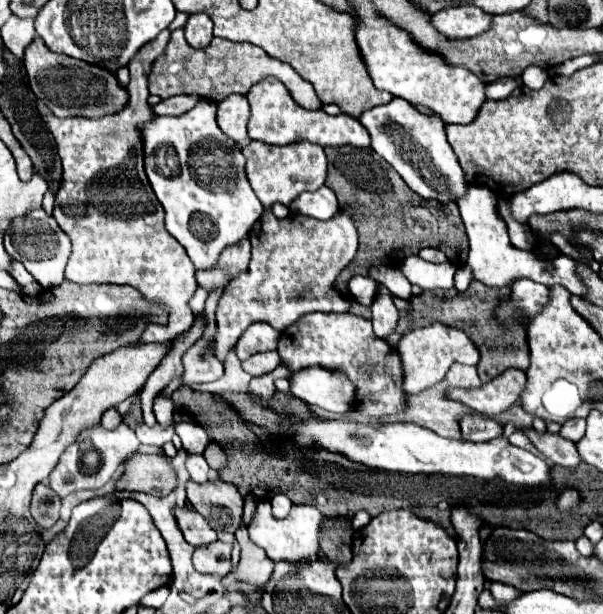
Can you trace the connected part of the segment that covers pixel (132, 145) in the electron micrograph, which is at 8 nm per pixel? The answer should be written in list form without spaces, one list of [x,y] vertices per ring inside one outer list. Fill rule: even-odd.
[[[162,30],[128,64],[130,100],[122,112],[108,114],[106,118],[48,118],[48,128],[62,160],[62,184],[56,192],[52,216],[72,240],[66,280],[76,284],[128,284],[138,288],[148,302],[168,306],[168,326],[148,326],[140,344],[164,344],[190,328],[194,314],[188,300],[198,288],[188,254],[164,230],[164,208],[156,202],[156,194],[152,194],[152,186],[144,174],[142,138],[136,128],[154,116],[146,102],[150,96],[148,74],[168,40],[170,30]]]

